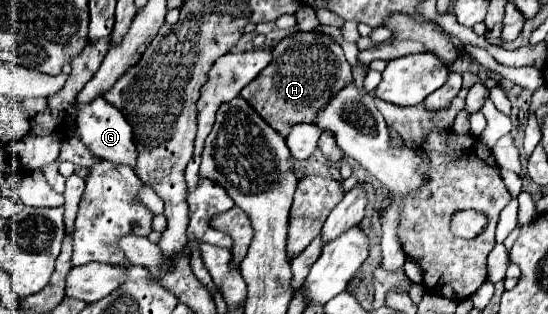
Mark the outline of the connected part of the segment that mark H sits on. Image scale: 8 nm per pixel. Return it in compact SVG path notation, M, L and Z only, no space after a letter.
M293 32L277 42L271 64L241 90L241 96L249 100L269 126L287 136L295 124L315 122L319 110L349 84L353 84L351 64L345 60L339 42L319 32Z

